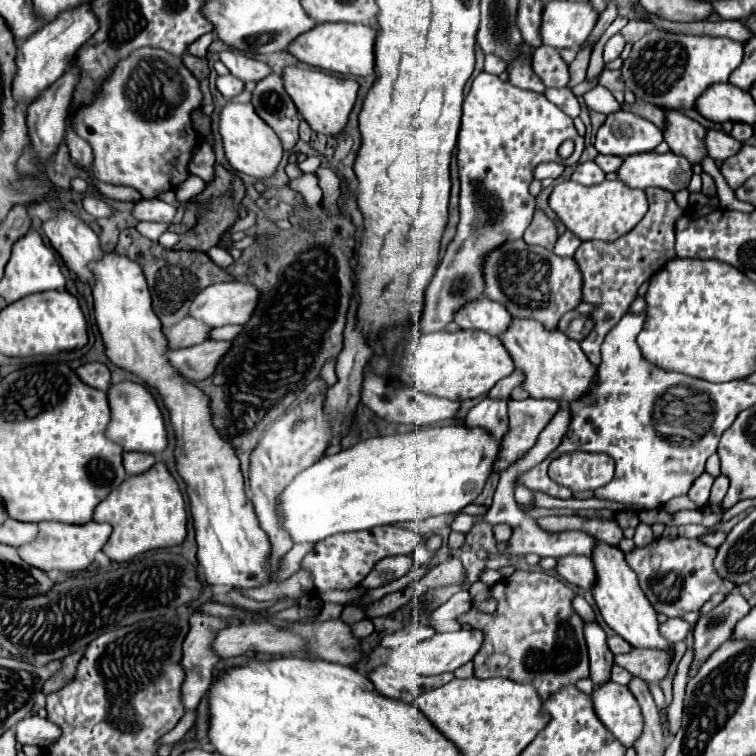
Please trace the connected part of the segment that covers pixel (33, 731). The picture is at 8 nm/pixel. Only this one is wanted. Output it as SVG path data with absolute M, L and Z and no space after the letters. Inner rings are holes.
M30 715L16 725L16 739L22 745L36 745L36 747L50 747L60 737L58 725L38 715Z

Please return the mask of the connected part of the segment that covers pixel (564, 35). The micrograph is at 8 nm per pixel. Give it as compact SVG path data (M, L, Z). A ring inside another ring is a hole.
M548 1L542 15L542 41L556 49L578 49L592 33L598 11L588 1Z

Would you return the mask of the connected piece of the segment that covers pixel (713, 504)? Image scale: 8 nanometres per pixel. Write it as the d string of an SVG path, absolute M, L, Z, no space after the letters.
M724 475L716 477L716 481L712 485L712 493L710 493L710 509L718 509L718 503L724 499L724 495L728 491L728 485L730 485L728 477L724 477Z

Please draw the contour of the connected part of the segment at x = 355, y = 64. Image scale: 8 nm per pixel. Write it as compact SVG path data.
M322 23L310 33L302 33L288 45L288 53L298 61L342 75L372 75L374 73L374 29L354 23Z

